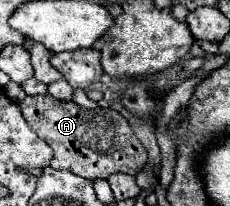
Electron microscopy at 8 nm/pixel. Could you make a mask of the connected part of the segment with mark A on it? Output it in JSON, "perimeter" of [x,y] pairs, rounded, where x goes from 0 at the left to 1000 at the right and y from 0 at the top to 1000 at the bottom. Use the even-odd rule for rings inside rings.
{"perimeter":[[[226,461],[113,471],[87,490],[113,597],[226,714],[235,820],[296,820],[374,869],[461,869],[487,840],[591,850],[643,772],[609,675],[574,646],[565,597],[496,529],[357,529],[322,490],[252,490]]]}

